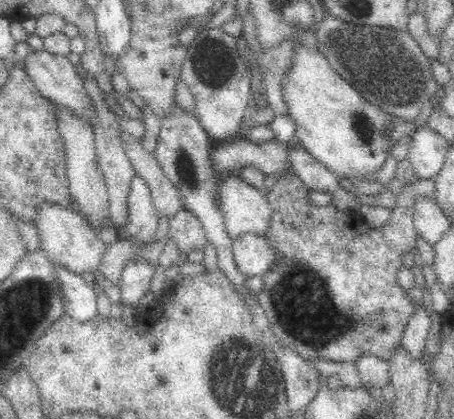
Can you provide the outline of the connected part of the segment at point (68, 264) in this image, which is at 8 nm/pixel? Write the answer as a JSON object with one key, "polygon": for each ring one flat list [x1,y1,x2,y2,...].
{"polygon":[[43,203,34,214,34,227,39,235,40,248,52,263,63,265,65,269,82,275,98,270,106,244,92,231,87,219,73,212,69,207,55,203]]}

